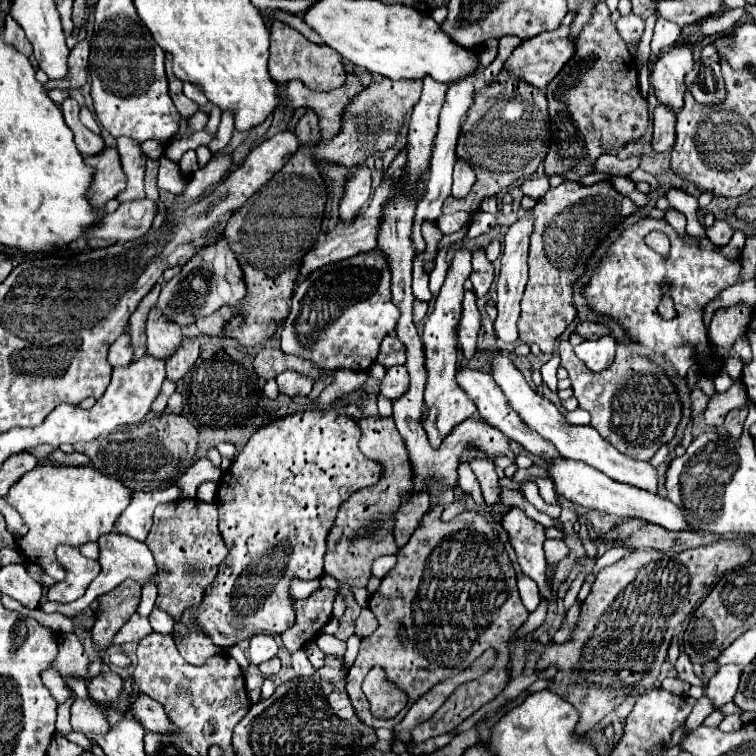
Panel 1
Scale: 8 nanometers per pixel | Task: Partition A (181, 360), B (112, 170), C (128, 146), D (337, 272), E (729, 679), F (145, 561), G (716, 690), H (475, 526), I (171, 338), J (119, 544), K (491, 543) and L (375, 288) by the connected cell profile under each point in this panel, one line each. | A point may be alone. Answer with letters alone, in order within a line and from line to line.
A
B
C
D L
E G
F J
H K
I

